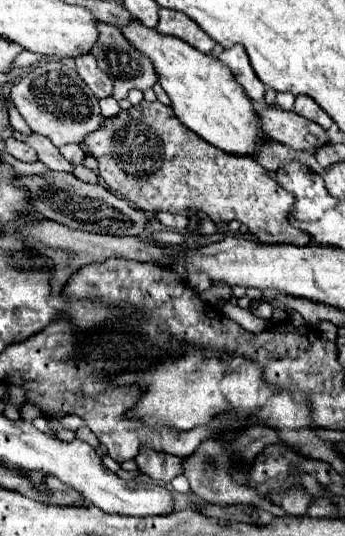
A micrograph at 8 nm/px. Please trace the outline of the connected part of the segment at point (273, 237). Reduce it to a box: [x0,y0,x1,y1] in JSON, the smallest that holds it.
[85,101,311,245]

